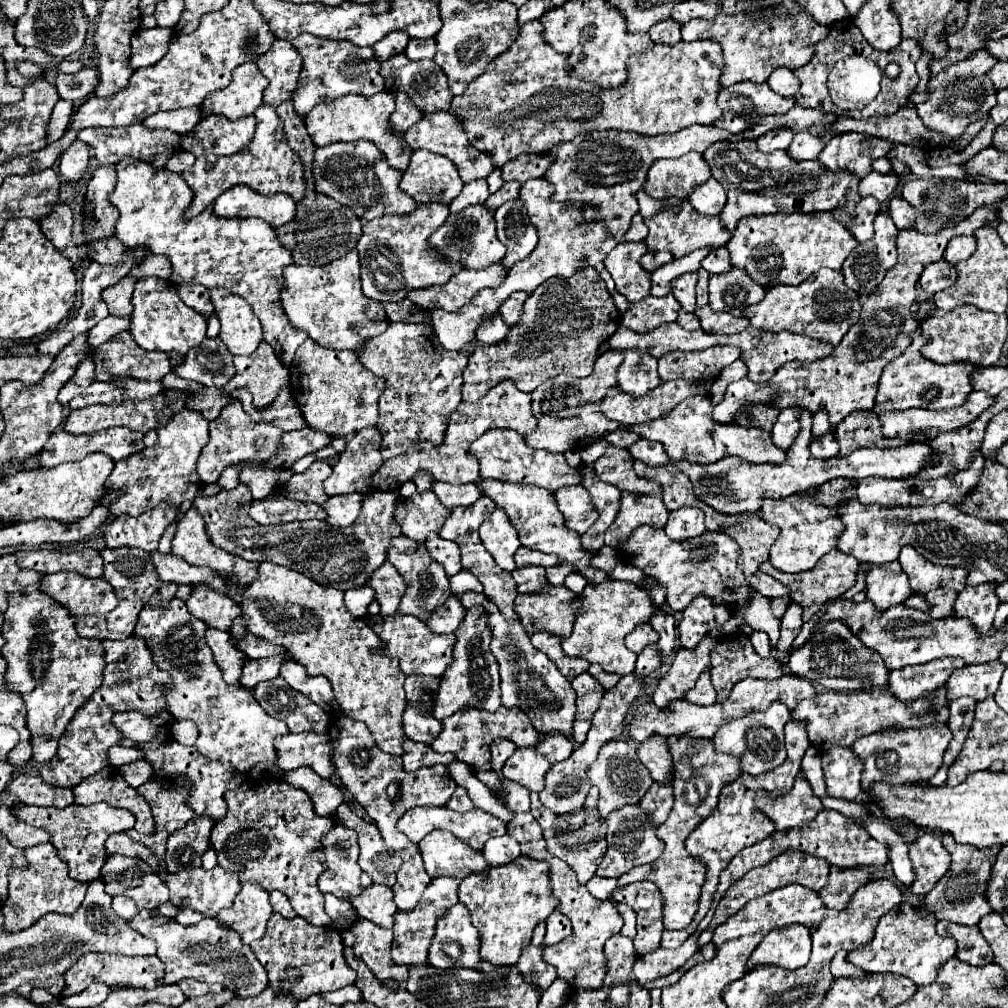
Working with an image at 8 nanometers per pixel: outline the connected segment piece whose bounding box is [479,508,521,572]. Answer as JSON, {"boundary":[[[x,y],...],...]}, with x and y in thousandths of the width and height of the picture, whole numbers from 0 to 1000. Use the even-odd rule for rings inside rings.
{"boundary":[[[493,504],[487,510],[487,514],[477,520],[475,530],[477,530],[479,542],[489,552],[493,562],[497,562],[503,567],[509,567],[513,563],[509,552],[511,552],[513,544],[517,542],[517,538],[513,534],[513,528],[507,522],[503,510],[497,504]]]}

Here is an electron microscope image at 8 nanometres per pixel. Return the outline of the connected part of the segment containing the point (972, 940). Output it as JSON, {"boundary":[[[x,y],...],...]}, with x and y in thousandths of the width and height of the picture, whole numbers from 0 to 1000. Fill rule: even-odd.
{"boundary":[[[930,915],[930,925],[934,929],[943,929],[949,933],[949,950],[961,954],[963,958],[977,958],[985,954],[985,942],[973,929],[969,919],[953,919],[943,915]]]}

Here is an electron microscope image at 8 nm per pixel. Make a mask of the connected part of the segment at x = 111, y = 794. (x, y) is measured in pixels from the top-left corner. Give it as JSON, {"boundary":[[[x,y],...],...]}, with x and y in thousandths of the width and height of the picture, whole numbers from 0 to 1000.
{"boundary":[[[104,762],[102,766],[96,766],[92,772],[86,772],[80,776],[80,780],[72,782],[74,798],[94,798],[94,796],[106,796],[110,800],[122,800],[132,806],[136,812],[134,823],[140,827],[152,825],[152,808],[148,804],[148,798],[144,792],[138,790],[138,786],[122,774],[120,766],[116,762]]]}

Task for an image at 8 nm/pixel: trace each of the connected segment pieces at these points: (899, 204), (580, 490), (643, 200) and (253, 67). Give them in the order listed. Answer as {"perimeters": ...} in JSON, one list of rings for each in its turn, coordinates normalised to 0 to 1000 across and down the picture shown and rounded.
{"perimeters":[[[[887,193],[883,197],[882,212],[884,212],[884,216],[886,216],[886,220],[892,228],[908,224],[908,206],[900,198],[897,198],[894,193],[892,193],[892,196]]],[[[563,482],[549,488],[549,496],[555,502],[561,522],[572,530],[580,530],[592,516],[592,504],[586,498],[584,488],[578,482]]],[[[638,187],[632,190],[632,198],[634,198],[634,212],[638,216],[644,216],[644,214],[652,212],[652,208],[658,208],[658,200],[652,200],[648,196],[642,196],[642,192],[640,192]]],[[[243,62],[231,71],[231,81],[215,93],[207,93],[199,103],[201,115],[217,113],[227,119],[237,119],[249,115],[261,101],[261,89],[265,87],[265,77],[259,73],[253,62]]]]}

